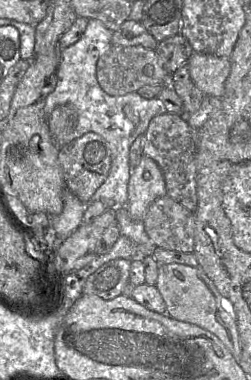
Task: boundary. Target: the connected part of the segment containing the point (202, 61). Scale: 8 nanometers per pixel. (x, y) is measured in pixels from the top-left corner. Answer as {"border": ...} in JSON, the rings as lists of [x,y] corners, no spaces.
{"border":[[[193,52],[186,64],[191,79],[205,96],[223,97],[231,72],[230,58]]]}

